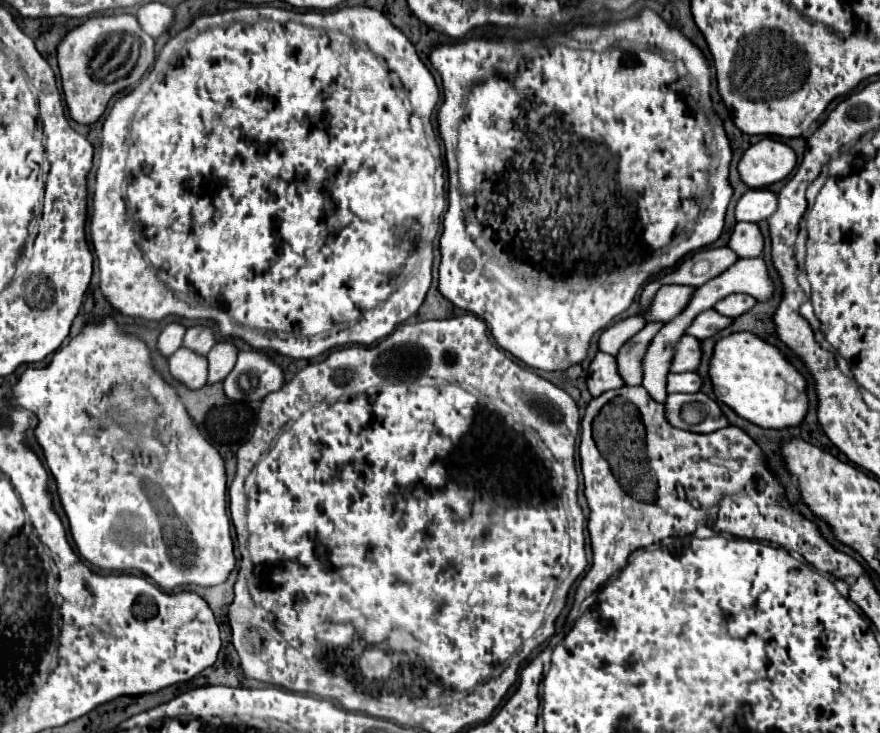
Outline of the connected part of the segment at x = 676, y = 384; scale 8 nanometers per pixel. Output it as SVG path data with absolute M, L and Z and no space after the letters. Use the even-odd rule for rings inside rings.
M698 372L672 374L668 378L668 392L698 392L702 388L702 378Z

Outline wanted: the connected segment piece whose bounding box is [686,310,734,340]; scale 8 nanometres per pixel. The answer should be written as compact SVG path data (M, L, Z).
M706 310L692 322L692 326L686 330L686 334L692 334L692 336L704 340L704 338L710 338L710 336L722 332L724 328L732 326L732 322L734 322L732 318L728 318L716 310Z

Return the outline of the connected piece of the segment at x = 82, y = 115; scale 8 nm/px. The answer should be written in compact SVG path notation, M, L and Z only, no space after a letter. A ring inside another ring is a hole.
M118 14L118 16L96 16L88 18L82 28L74 28L58 46L58 68L62 78L64 100L70 110L70 116L78 124L94 124L108 108L108 102L122 90L140 82L140 78L152 68L156 60L154 52L154 38L140 30L140 22L132 14Z

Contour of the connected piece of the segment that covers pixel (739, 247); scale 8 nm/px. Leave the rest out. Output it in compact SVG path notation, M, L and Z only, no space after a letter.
M738 222L728 244L740 258L752 258L752 256L760 256L762 254L764 236L762 236L758 224Z

